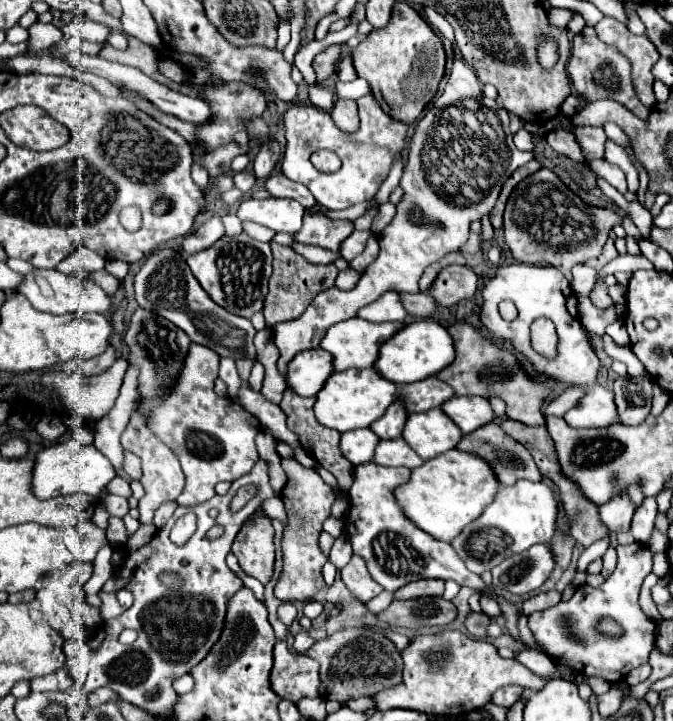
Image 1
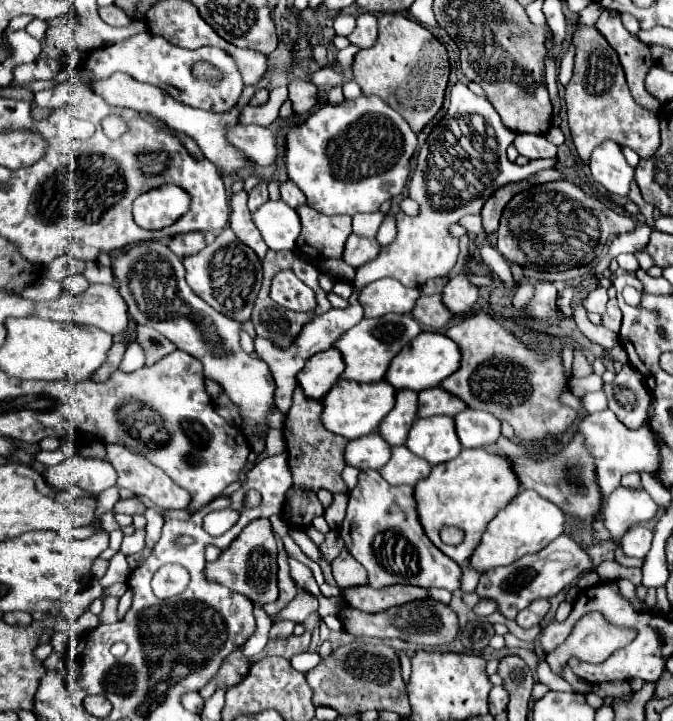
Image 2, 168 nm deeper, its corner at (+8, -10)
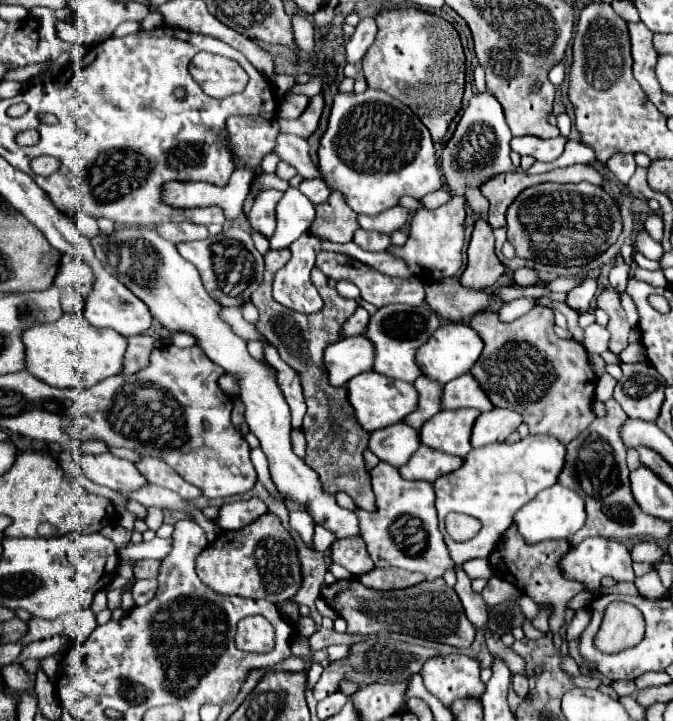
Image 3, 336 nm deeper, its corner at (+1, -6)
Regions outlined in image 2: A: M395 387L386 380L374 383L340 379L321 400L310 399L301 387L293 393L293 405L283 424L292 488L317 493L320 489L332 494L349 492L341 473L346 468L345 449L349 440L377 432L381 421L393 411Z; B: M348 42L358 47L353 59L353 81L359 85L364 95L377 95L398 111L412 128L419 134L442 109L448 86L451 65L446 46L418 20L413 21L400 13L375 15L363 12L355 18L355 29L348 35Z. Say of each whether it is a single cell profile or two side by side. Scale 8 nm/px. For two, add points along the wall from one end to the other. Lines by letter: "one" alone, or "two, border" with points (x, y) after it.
A: two, border (321, 400), (322, 409), (320, 417), (322, 424), (328, 430), (340, 434), (348, 440)
B: two, border (378, 15), (376, 18), (377, 35), (375, 43), (372, 46), (359, 50)

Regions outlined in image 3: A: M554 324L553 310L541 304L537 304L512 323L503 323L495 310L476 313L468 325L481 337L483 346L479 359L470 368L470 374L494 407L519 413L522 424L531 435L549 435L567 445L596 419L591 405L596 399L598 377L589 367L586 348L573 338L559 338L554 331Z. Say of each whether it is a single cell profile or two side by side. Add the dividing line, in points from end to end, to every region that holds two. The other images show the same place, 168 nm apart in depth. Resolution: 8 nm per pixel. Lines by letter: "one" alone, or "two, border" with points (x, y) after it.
A: one

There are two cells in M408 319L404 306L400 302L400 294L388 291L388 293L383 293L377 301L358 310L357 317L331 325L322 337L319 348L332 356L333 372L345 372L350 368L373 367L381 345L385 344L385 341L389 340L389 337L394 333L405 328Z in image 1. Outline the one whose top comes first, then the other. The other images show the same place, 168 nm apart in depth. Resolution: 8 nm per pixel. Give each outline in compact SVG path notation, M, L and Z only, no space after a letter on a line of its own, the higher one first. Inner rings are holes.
M391 291L358 310L357 317L370 322L406 322L409 319L400 302L400 294Z
M352 317L331 325L319 343L319 348L332 356L333 372L345 372L347 369L366 369L373 367L378 358L381 345L390 336L405 328L406 322L370 322L361 317Z

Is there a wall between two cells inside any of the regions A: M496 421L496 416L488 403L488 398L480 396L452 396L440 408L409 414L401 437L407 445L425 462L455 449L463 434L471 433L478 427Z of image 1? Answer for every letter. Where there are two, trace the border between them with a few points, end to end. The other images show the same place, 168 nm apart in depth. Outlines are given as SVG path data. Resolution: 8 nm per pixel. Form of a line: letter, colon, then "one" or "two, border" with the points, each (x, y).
A: two, border (441, 408), (452, 421), (463, 433)

